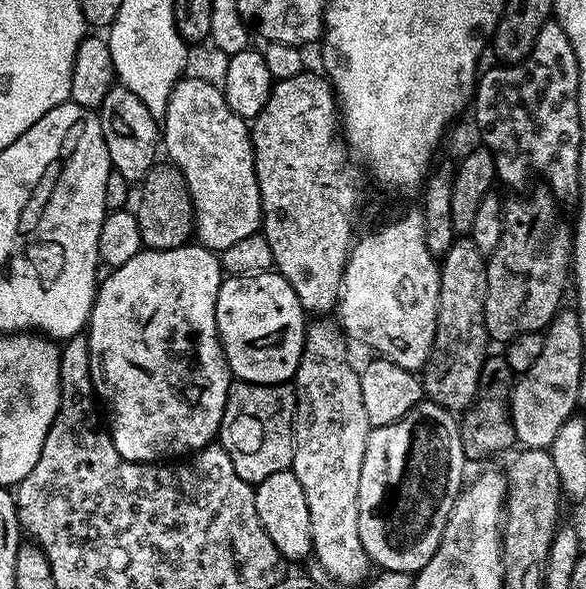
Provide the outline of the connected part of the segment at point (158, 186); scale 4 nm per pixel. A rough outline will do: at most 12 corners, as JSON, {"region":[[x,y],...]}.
{"region":[[154,164],[135,206],[146,249],[195,233],[193,200],[177,165]]}

